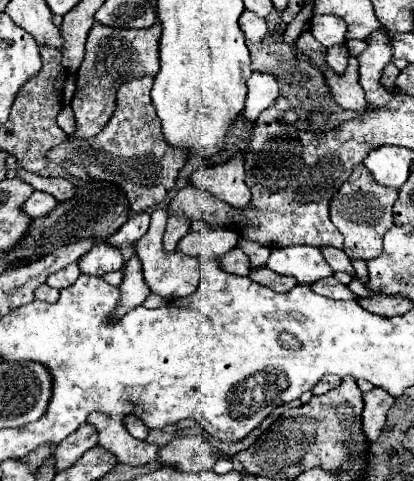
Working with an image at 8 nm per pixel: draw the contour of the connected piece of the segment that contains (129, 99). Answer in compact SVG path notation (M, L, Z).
M154 76L132 78L130 82L120 84L116 92L116 110L102 134L96 138L74 138L74 112L70 106L62 106L58 114L58 126L66 132L66 140L48 152L48 160L54 164L72 162L84 166L90 180L96 182L114 182L126 194L130 208L136 212L150 210L152 206L164 202L166 194L176 182L178 170L186 164L188 152L180 152L180 148L172 148L162 134L160 118L156 116L150 90L154 84Z

